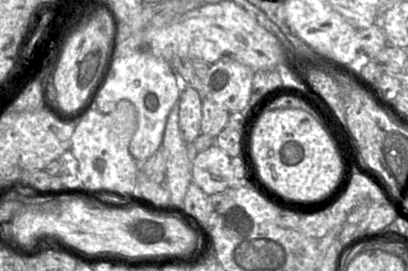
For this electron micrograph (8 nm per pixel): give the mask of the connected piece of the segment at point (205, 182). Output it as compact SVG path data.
M213 144L198 152L192 163L192 182L207 195L224 192L229 188L229 164L231 157Z

